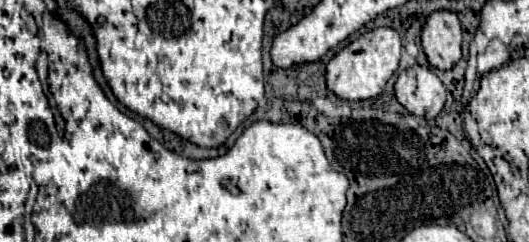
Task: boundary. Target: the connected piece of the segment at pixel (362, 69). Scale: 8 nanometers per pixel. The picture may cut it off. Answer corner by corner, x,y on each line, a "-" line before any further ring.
375,28
375,30
359,36
349,46
341,48
341,52
337,52
329,60
327,72
325,72
327,88
329,88
329,92
333,92
337,98
343,98
343,100
375,98
383,92
389,78
397,72
399,58
401,58
399,34
393,28

